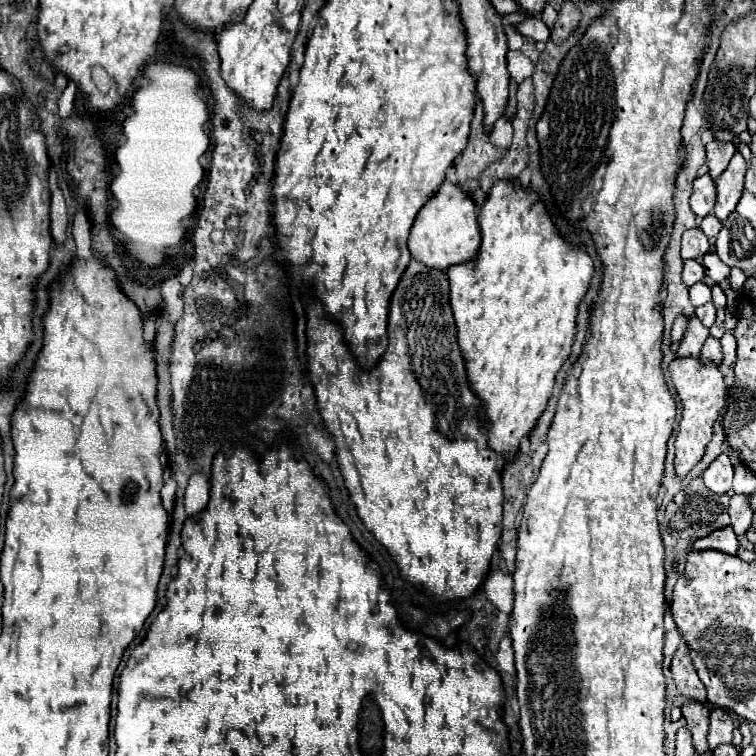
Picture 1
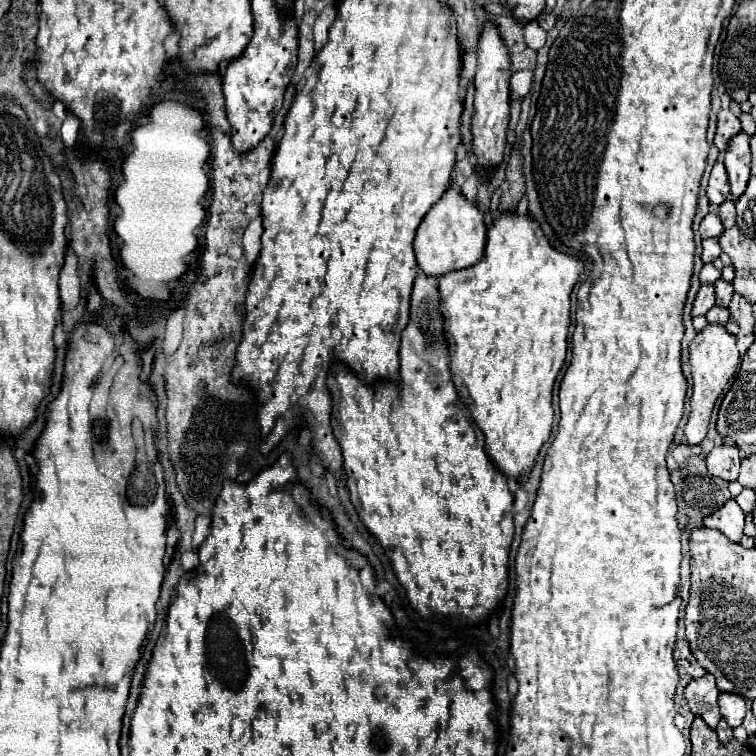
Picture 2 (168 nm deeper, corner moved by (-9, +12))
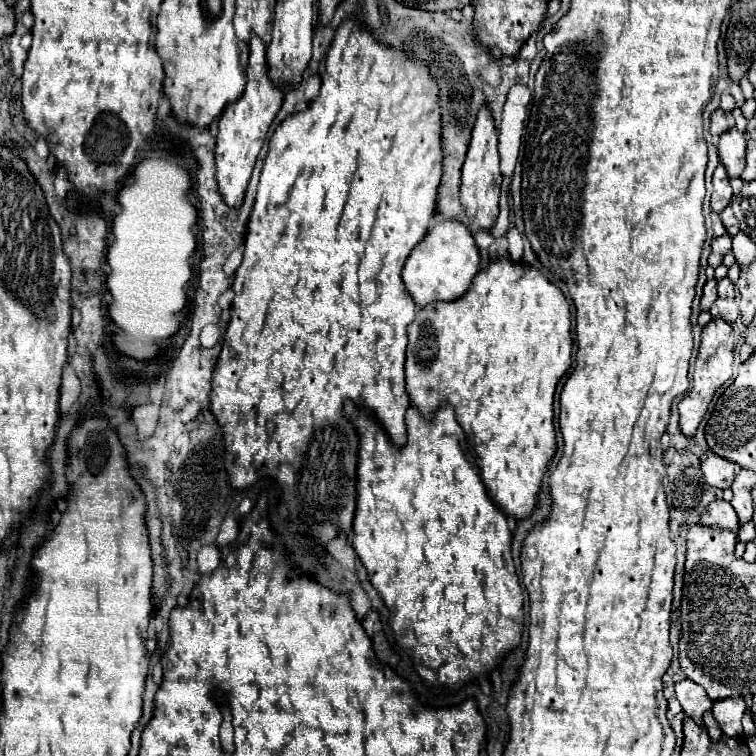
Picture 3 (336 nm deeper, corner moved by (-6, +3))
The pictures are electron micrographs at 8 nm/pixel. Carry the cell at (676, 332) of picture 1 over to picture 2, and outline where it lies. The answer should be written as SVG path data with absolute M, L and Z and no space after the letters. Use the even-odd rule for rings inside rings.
M703 284L697 292L695 304L693 304L693 316L703 316L707 310L715 304L715 288L713 284Z

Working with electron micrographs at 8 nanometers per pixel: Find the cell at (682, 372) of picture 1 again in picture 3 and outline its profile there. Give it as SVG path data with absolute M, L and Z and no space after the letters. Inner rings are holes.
M714 319L702 329L702 341L700 341L698 357L696 357L696 363L694 363L692 389L678 403L680 429L688 439L692 439L696 435L696 429L698 429L700 421L704 419L706 409L708 409L714 393L732 377L732 361L734 361L734 333L732 333L732 327L724 319Z

